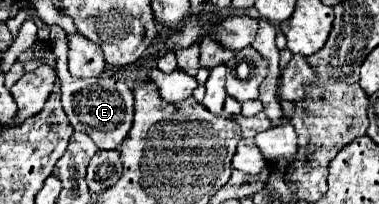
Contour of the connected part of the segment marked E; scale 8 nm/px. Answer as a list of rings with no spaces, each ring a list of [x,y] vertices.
[[[51,26],[53,50],[57,54],[57,70],[59,70],[59,84],[61,84],[61,104],[69,116],[69,122],[75,130],[85,132],[99,150],[117,150],[119,144],[131,130],[133,124],[133,92],[127,88],[125,82],[115,78],[73,78],[68,70],[67,34],[59,26]]]

